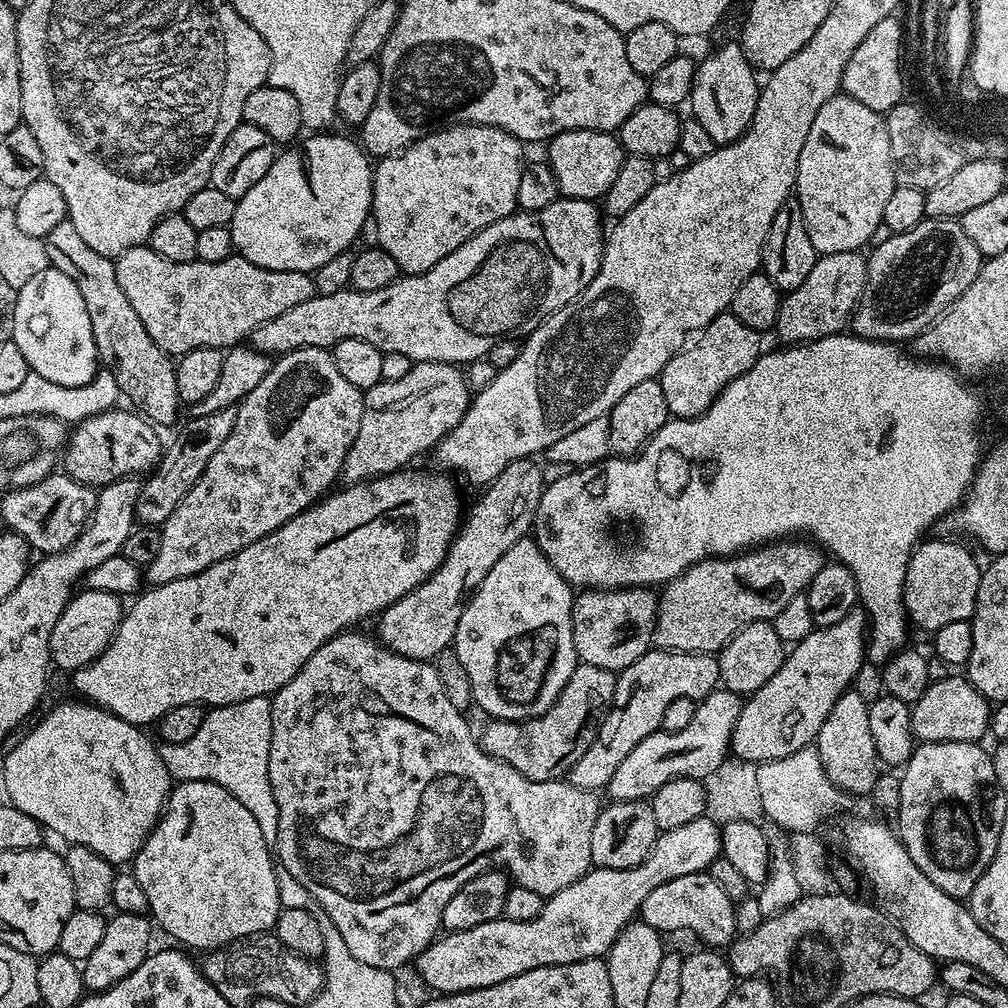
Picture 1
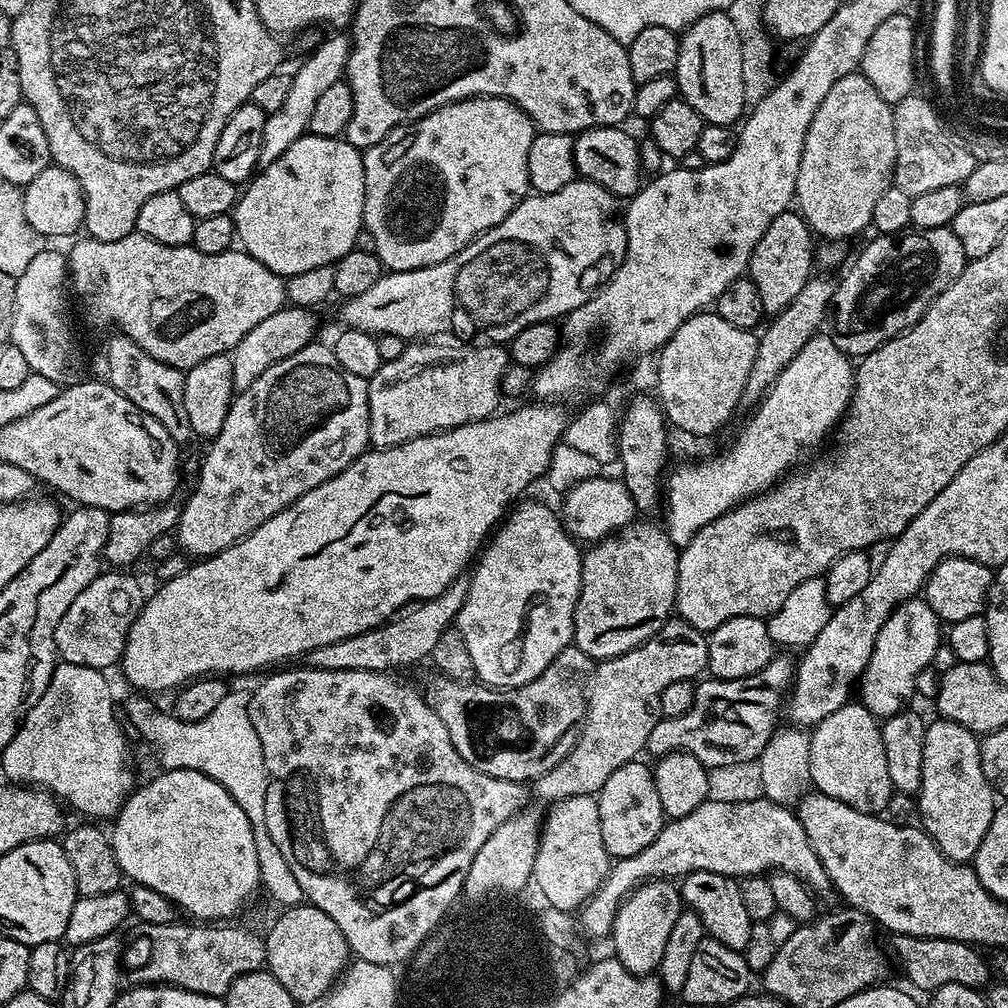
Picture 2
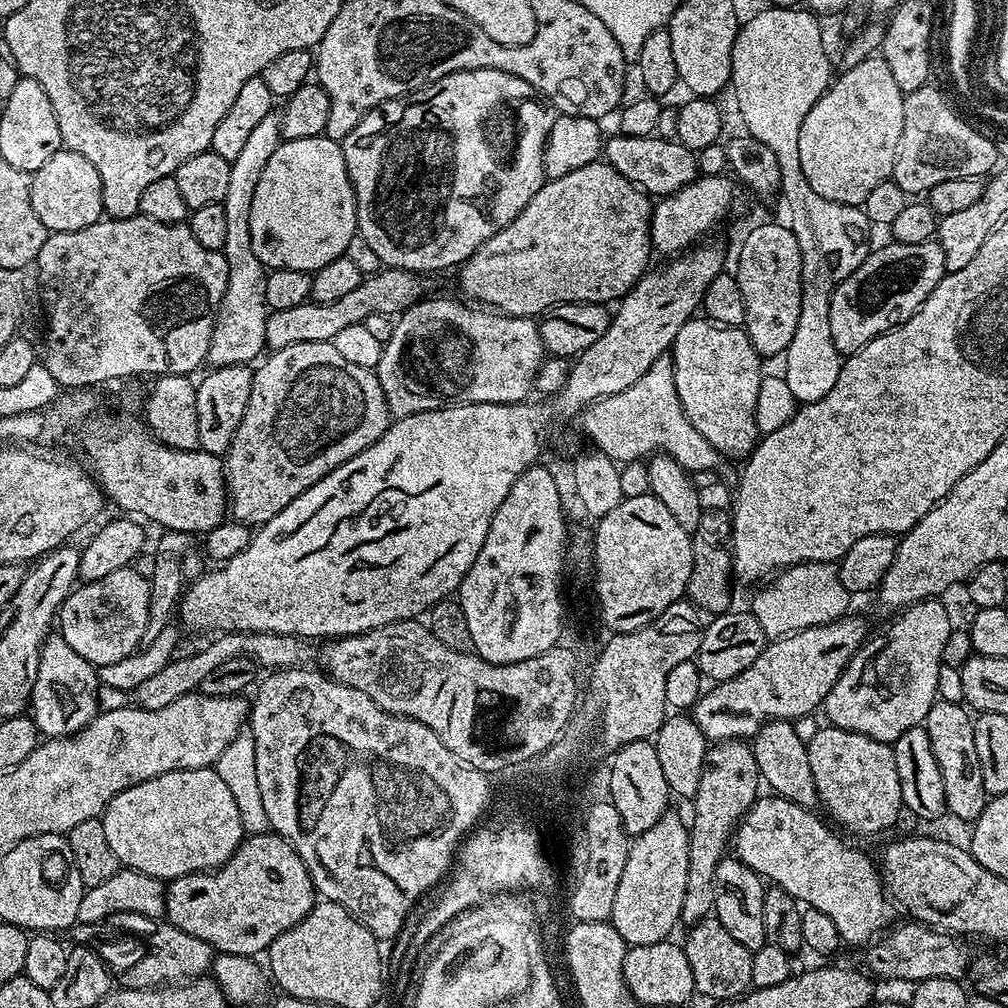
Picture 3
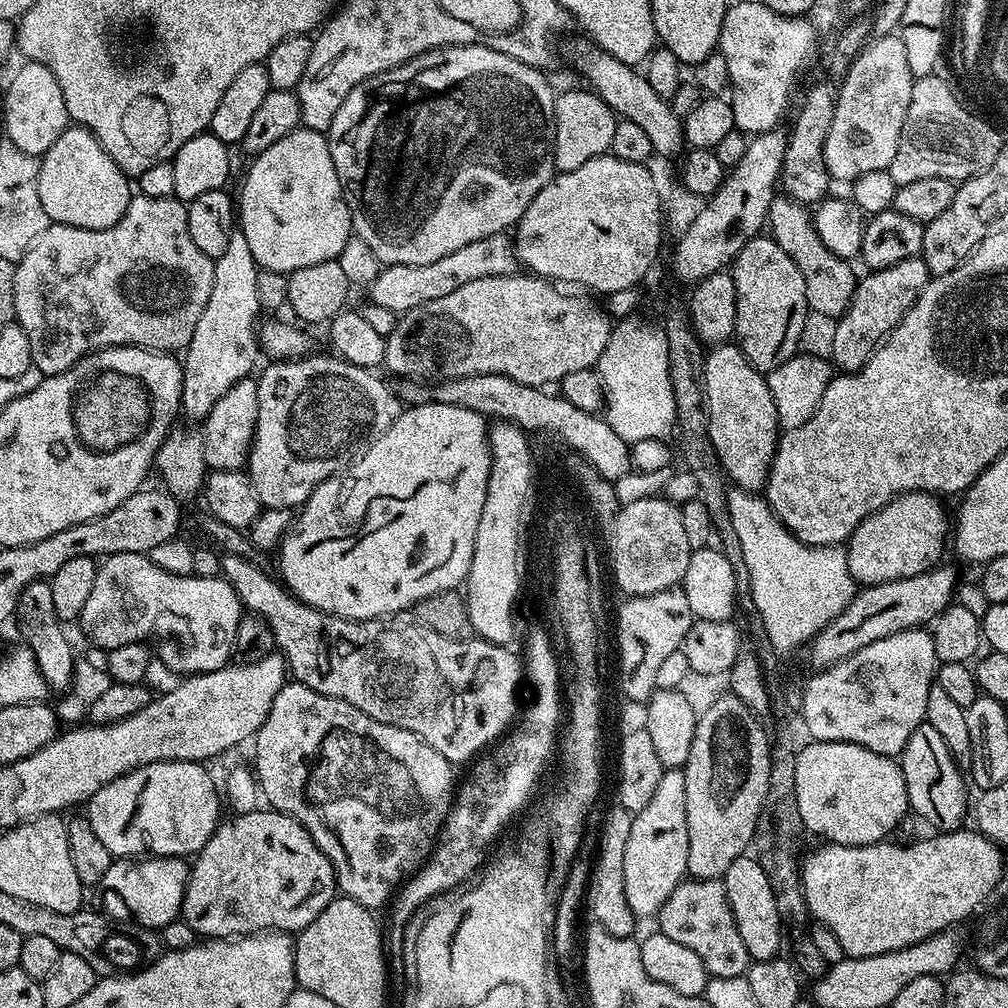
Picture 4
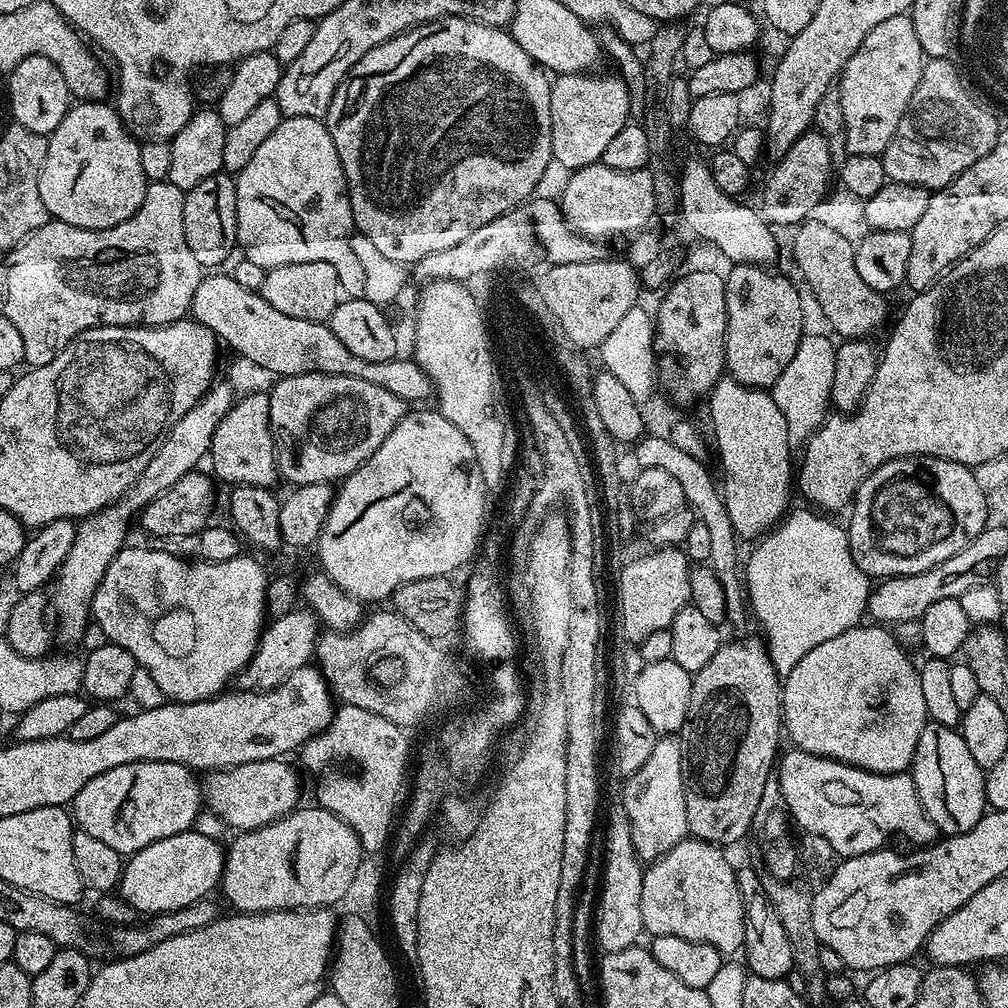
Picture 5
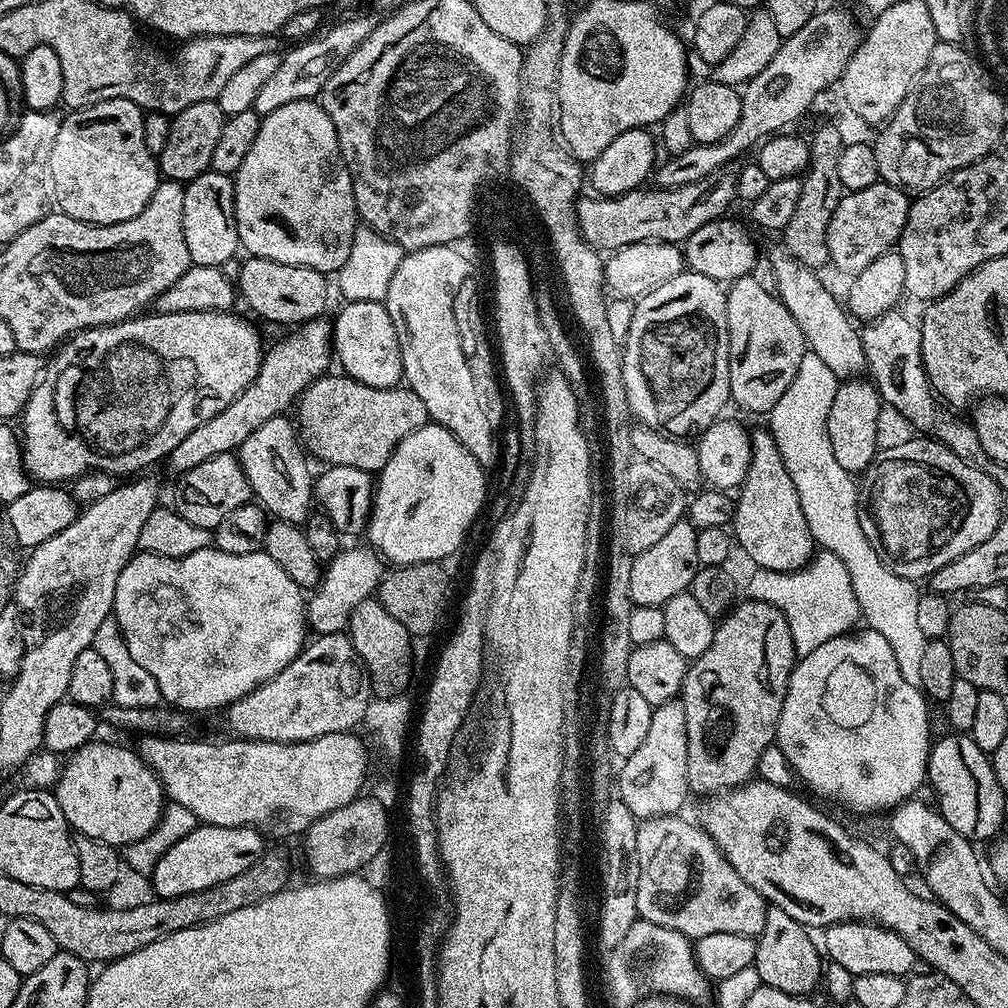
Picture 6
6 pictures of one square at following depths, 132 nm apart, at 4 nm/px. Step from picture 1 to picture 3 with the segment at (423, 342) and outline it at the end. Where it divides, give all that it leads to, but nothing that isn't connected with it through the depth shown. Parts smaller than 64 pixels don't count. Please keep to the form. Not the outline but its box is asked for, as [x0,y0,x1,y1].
[459,162,654,318]

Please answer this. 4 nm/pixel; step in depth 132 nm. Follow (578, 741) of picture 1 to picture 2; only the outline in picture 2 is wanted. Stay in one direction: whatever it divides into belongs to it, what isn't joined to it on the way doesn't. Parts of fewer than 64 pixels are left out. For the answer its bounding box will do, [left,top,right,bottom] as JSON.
[426,646,594,782]

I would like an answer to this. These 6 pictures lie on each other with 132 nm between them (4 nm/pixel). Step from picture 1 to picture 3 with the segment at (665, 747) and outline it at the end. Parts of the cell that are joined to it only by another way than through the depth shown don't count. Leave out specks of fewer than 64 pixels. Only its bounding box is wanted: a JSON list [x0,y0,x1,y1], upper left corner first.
[690,615,869,742]

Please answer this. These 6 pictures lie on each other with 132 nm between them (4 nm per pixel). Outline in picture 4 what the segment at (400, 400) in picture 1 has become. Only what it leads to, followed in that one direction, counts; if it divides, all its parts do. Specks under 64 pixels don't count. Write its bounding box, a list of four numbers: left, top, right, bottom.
[383,274,613,388]

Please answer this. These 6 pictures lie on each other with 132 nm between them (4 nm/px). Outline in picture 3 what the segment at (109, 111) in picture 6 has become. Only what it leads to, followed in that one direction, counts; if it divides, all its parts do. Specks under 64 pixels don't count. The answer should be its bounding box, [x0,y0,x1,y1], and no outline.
[30,150,105,232]

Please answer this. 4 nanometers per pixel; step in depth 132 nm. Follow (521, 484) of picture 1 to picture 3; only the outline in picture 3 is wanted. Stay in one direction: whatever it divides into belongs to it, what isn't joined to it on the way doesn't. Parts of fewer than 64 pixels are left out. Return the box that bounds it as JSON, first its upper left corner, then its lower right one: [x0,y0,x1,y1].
[130,632,318,710]

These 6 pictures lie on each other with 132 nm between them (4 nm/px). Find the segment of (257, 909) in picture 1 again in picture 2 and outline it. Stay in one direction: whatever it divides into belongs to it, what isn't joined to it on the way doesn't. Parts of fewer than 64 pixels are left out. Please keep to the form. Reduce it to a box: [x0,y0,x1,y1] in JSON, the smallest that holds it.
[110,768,261,922]

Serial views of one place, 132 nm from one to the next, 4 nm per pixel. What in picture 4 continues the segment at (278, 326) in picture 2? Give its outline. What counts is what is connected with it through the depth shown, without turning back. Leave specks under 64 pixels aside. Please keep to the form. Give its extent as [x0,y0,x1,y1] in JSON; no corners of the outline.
[370,232,517,314]

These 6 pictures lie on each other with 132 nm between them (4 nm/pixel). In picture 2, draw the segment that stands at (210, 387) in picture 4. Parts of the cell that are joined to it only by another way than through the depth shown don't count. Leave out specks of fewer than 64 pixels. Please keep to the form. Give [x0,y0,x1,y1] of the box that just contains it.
[260,30,352,165]

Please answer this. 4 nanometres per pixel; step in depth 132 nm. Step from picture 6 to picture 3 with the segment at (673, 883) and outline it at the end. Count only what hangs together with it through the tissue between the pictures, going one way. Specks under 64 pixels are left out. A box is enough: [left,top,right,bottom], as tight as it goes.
[682,915,752,1002]

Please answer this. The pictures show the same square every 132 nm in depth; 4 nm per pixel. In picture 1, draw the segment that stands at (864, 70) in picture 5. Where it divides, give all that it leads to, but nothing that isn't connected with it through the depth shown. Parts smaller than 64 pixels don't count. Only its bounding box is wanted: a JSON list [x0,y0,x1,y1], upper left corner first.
[794,94,896,256]

